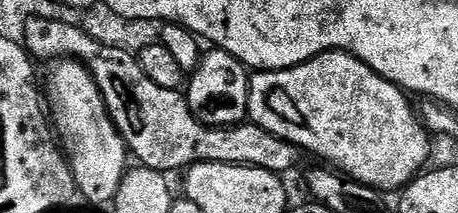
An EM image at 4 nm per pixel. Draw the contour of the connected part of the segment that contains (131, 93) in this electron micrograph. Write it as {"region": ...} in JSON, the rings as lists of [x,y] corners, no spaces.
{"region":[[[46,17],[27,19],[23,42],[25,51],[38,62],[72,59],[89,66],[90,73],[97,78],[103,103],[115,123],[117,133],[125,140],[125,148],[136,160],[137,157],[141,160],[138,162],[144,168],[173,175],[176,169],[184,171],[199,161],[210,161],[228,165],[255,165],[259,169],[286,175],[300,163],[302,150],[258,125],[202,125],[189,109],[188,100],[178,90],[158,87],[151,83],[151,79],[147,79],[147,75],[143,75],[143,67],[139,67],[134,54],[119,47],[100,45],[85,33],[80,24],[73,22],[72,25],[71,21],[56,21]]]}

